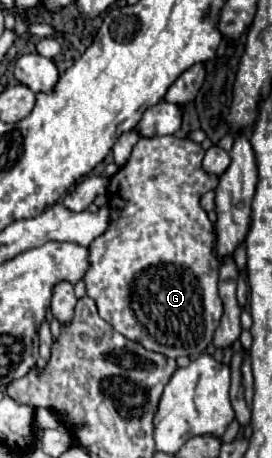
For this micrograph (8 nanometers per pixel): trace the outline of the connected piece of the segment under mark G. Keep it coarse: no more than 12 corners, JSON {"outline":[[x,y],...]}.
{"outline":[[141,138],[83,280],[99,316],[193,360],[221,320],[219,178]]}

